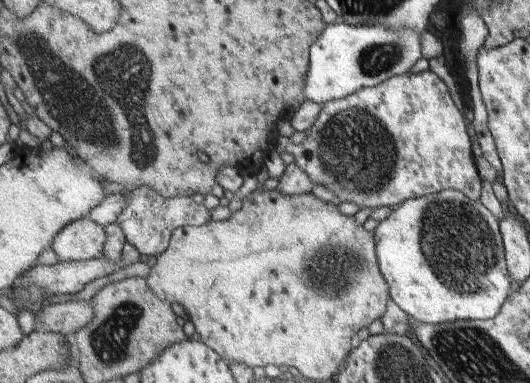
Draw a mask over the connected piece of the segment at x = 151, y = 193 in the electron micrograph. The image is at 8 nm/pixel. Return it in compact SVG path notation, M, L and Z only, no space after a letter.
M151 185L123 193L128 198L128 207L117 222L124 228L127 240L140 254L157 257L168 250L174 231L181 227L200 227L211 222L211 210L197 204L188 196L166 197Z

